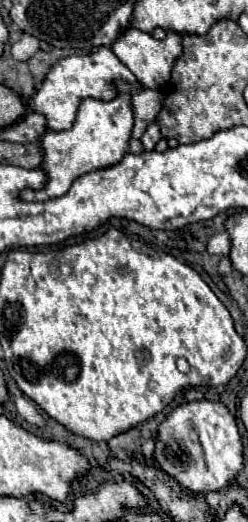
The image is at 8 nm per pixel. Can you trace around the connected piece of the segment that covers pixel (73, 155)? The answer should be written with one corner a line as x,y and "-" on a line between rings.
117,83
119,95
113,101
97,101
97,99
85,99
81,103
77,119
71,129
67,131
53,131
47,129
39,143
43,147
43,161
41,169
47,173
47,183
43,189
33,191
33,189
23,189
19,199
21,201
45,201
53,197
65,195
69,191
71,183
95,169
111,167
113,163
119,163
123,155
129,151
129,139
131,139
131,127
133,127
133,115
131,115
131,103
129,95
133,91
143,89
139,83

